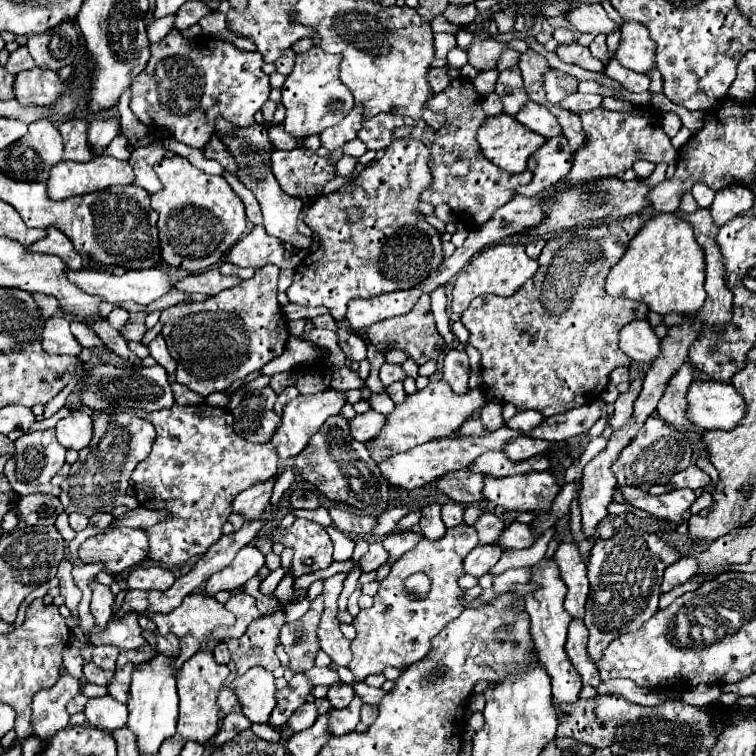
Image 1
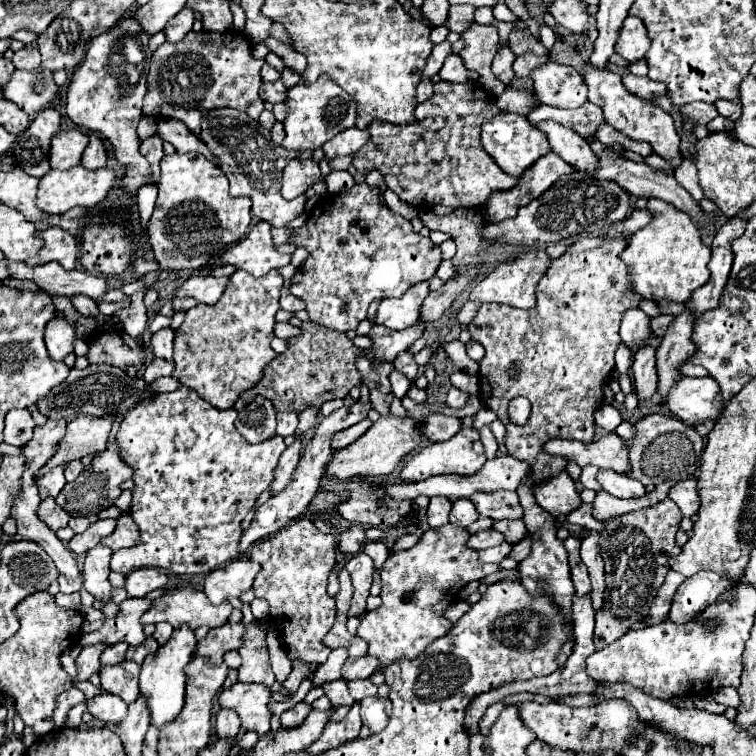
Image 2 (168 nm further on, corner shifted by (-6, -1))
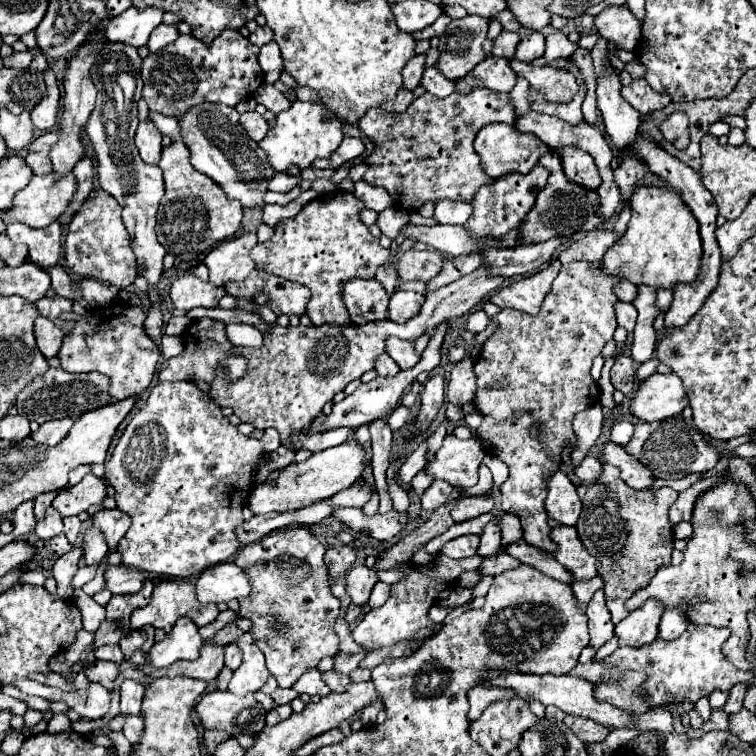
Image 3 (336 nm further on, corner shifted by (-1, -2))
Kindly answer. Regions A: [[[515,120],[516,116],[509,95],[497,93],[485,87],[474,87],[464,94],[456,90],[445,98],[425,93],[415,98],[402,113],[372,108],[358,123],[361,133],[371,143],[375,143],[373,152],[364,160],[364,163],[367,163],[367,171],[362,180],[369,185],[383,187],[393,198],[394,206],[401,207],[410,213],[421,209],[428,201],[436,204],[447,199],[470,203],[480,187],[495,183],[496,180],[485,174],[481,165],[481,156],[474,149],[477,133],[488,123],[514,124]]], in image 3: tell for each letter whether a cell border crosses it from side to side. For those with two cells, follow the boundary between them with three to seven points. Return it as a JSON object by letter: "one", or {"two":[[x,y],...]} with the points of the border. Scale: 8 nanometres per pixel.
{"A":"one"}

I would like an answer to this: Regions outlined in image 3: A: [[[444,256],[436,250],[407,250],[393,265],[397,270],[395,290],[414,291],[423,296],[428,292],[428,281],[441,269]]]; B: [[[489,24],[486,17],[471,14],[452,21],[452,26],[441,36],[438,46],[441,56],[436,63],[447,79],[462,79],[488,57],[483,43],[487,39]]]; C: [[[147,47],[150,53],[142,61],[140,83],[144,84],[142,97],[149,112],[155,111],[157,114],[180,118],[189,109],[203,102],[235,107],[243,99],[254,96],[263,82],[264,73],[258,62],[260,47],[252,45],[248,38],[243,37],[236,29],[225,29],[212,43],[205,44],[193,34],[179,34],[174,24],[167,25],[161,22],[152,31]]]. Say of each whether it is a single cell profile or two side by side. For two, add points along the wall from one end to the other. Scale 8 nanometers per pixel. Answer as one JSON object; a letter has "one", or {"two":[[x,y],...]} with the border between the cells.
{"A":{"two":[[398,280],[418,279],[427,282]]},"B":"one","C":{"two":[[179,34],[174,40],[155,52],[150,52]]}}

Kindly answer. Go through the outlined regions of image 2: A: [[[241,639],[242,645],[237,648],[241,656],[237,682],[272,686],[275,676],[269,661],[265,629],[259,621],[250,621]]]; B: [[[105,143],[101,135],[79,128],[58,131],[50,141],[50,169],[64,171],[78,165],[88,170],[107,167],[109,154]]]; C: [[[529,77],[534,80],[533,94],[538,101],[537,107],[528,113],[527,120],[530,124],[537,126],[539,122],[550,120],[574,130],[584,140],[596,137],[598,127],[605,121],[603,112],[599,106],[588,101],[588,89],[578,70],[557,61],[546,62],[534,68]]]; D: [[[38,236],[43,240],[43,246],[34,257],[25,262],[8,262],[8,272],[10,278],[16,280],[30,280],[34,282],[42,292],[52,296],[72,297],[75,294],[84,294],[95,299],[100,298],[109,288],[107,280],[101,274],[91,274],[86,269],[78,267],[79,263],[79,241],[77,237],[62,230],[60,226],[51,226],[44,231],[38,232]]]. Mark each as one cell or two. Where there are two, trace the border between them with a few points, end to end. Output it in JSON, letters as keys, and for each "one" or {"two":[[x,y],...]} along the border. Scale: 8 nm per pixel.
{"A":"one","B":{"two":[[88,132],[88,140],[81,153],[80,164]]},"C":{"two":[[587,101],[573,108],[538,104]]},"D":{"two":[[24,263],[37,265],[55,260],[65,269],[69,270],[78,267]]}}

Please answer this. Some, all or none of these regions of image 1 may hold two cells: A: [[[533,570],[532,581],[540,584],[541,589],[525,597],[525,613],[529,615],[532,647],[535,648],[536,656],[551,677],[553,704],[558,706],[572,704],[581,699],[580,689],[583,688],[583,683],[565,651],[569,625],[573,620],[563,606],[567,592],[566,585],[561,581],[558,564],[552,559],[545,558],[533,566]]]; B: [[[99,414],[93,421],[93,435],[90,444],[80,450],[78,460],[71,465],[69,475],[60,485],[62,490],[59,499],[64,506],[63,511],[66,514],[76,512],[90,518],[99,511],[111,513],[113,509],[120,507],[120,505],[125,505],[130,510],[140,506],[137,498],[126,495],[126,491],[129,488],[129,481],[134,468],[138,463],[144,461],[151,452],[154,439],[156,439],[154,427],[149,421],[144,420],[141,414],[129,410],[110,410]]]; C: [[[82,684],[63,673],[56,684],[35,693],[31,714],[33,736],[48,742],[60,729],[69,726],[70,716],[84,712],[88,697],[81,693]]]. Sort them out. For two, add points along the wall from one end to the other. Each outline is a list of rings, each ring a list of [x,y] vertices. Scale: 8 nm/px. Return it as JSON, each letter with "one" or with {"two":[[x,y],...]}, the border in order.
{"A":"one","B":"one","C":{"two":[[80,692],[66,705],[66,710],[71,715]]}}

